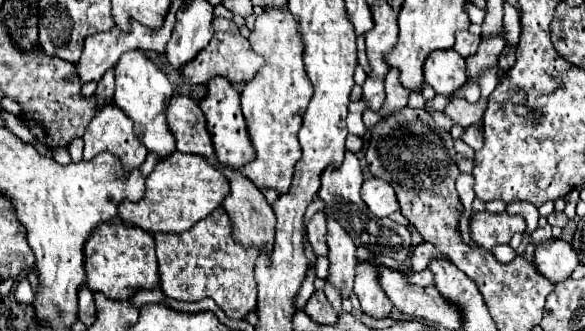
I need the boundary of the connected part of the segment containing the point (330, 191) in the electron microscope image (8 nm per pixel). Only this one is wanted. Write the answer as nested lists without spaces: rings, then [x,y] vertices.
[[[346,152],[346,158],[342,166],[338,166],[338,170],[326,170],[326,174],[322,174],[322,186],[320,186],[318,196],[326,202],[324,212],[344,226],[344,230],[352,236],[356,246],[362,244],[376,254],[384,254],[398,262],[404,262],[406,258],[412,256],[412,248],[410,248],[412,236],[408,228],[392,222],[390,218],[376,218],[374,214],[370,214],[370,210],[366,210],[366,204],[360,198],[362,182],[364,182],[364,176],[362,176],[362,168],[356,154]]]

